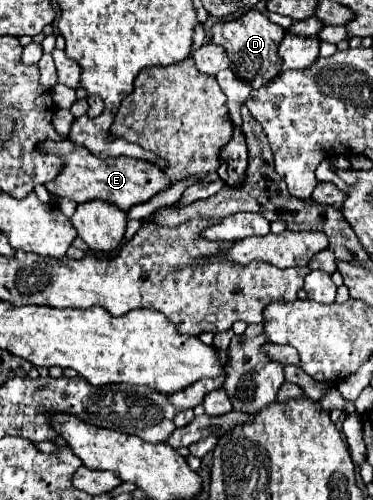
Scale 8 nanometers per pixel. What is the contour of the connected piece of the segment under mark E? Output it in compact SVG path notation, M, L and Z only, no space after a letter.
M69 139L59 141L59 143L45 141L43 145L39 145L39 149L45 153L57 153L65 161L63 171L49 183L47 191L57 195L57 197L67 197L75 203L103 199L103 201L117 205L123 211L129 211L133 205L145 203L153 195L157 195L159 191L171 187L171 181L167 181L167 175L155 163L149 163L149 161L131 159L131 157L99 159L89 149L83 149Z

